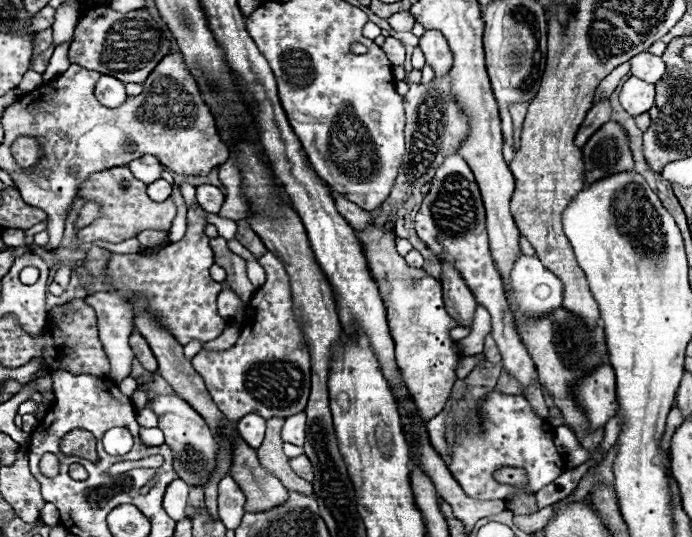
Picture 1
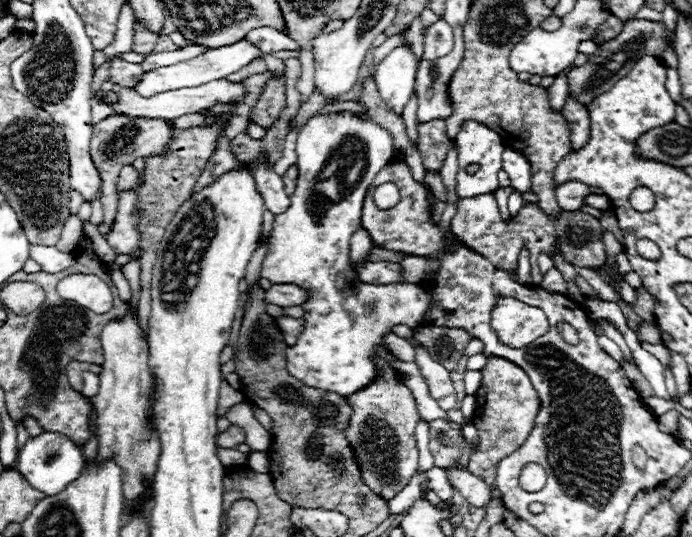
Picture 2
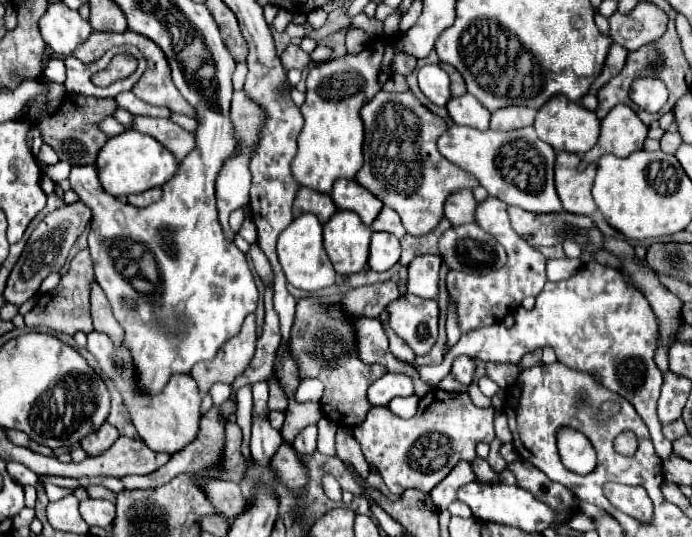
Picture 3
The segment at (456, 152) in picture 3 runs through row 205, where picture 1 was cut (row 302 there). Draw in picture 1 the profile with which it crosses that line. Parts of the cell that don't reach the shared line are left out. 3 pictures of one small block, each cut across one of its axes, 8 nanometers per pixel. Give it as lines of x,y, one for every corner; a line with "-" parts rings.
518,256
510,284
512,292
506,298
524,318
544,318
562,306
562,282
536,256

